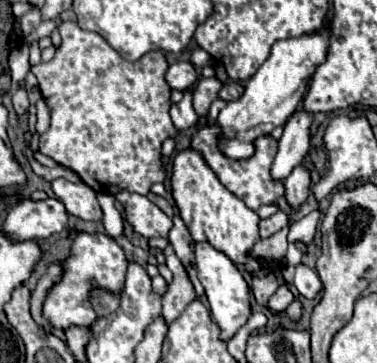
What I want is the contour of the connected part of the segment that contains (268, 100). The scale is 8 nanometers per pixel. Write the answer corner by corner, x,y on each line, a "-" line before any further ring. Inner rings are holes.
324,27
322,31
312,35
274,43
270,57
262,63
256,75
246,83
244,95
236,101
230,101
216,119
220,127
220,139
218,139
220,153
224,153
234,161
248,159
256,151
254,147
256,137
270,135
272,129
282,127
288,121
288,117
296,111
296,107
304,99
306,85
312,73
316,71
318,65
326,61
328,39
330,39
330,31
328,27

